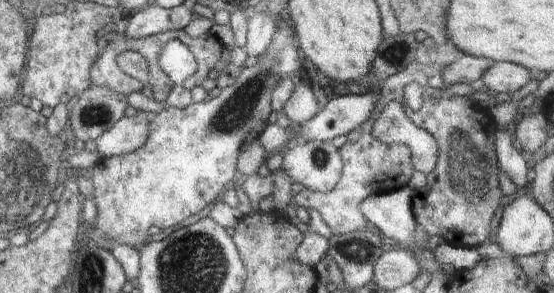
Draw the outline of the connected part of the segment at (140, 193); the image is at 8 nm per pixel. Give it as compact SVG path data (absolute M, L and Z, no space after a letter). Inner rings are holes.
M287 17L280 20L287 26L278 27L266 51L251 60L249 68L240 71L236 81L225 87L220 95L203 102L192 102L184 109L169 107L151 115L148 139L138 151L120 157L100 159L95 164L90 170L89 184L93 187L98 217L94 219L94 228L82 224L80 241L96 243L105 250L110 249L110 241L118 241L120 245L141 250L149 240L147 231L152 225L162 230L178 225L190 215L201 213L202 209L211 205L210 203L216 202L216 197L218 198L221 192L238 183L238 157L252 141L259 139L266 129L268 115L271 112L272 92L282 79L288 78L290 73L301 67L299 51L292 45L292 23Z

